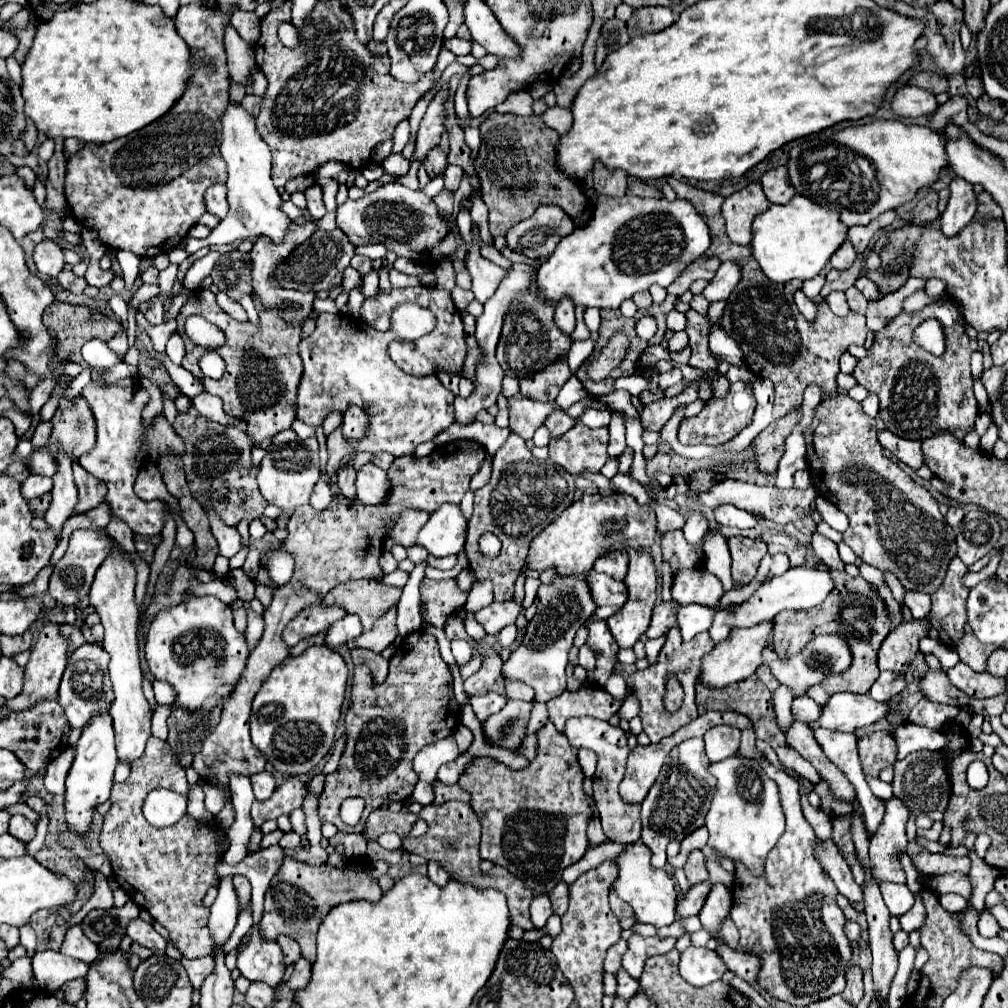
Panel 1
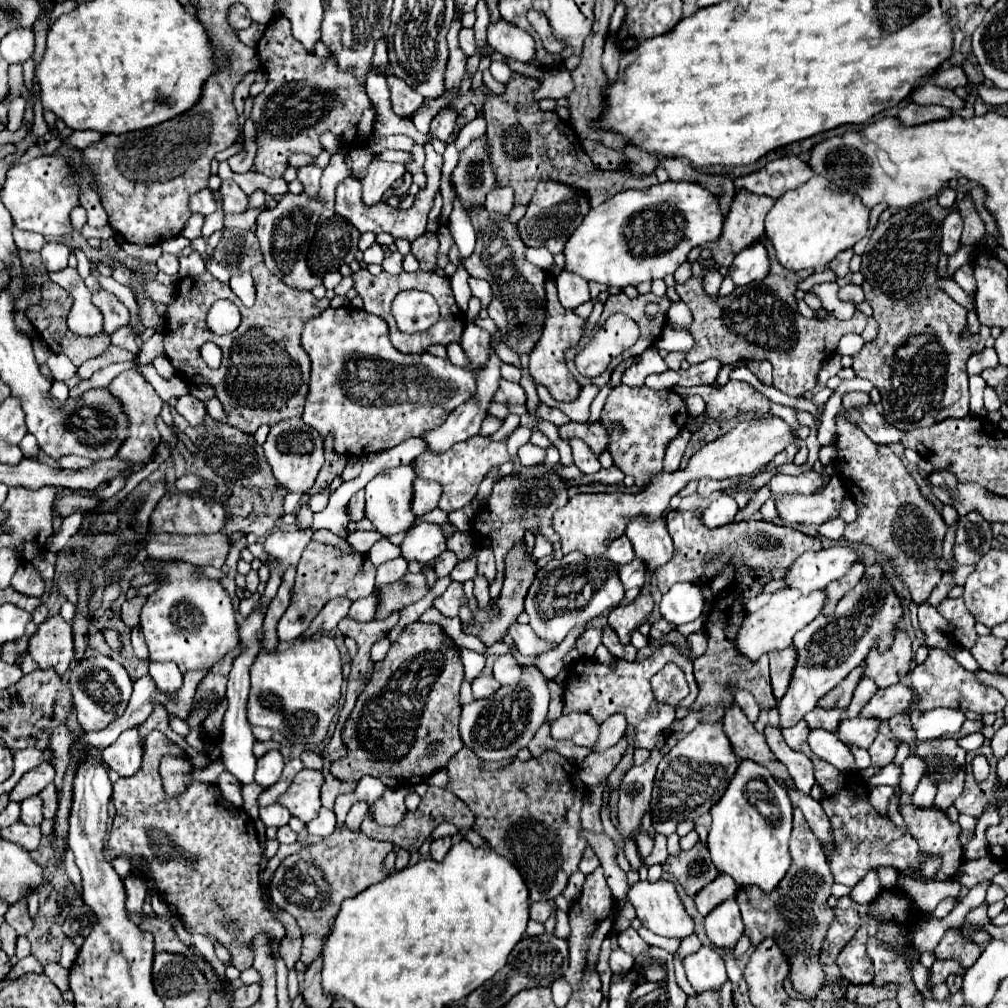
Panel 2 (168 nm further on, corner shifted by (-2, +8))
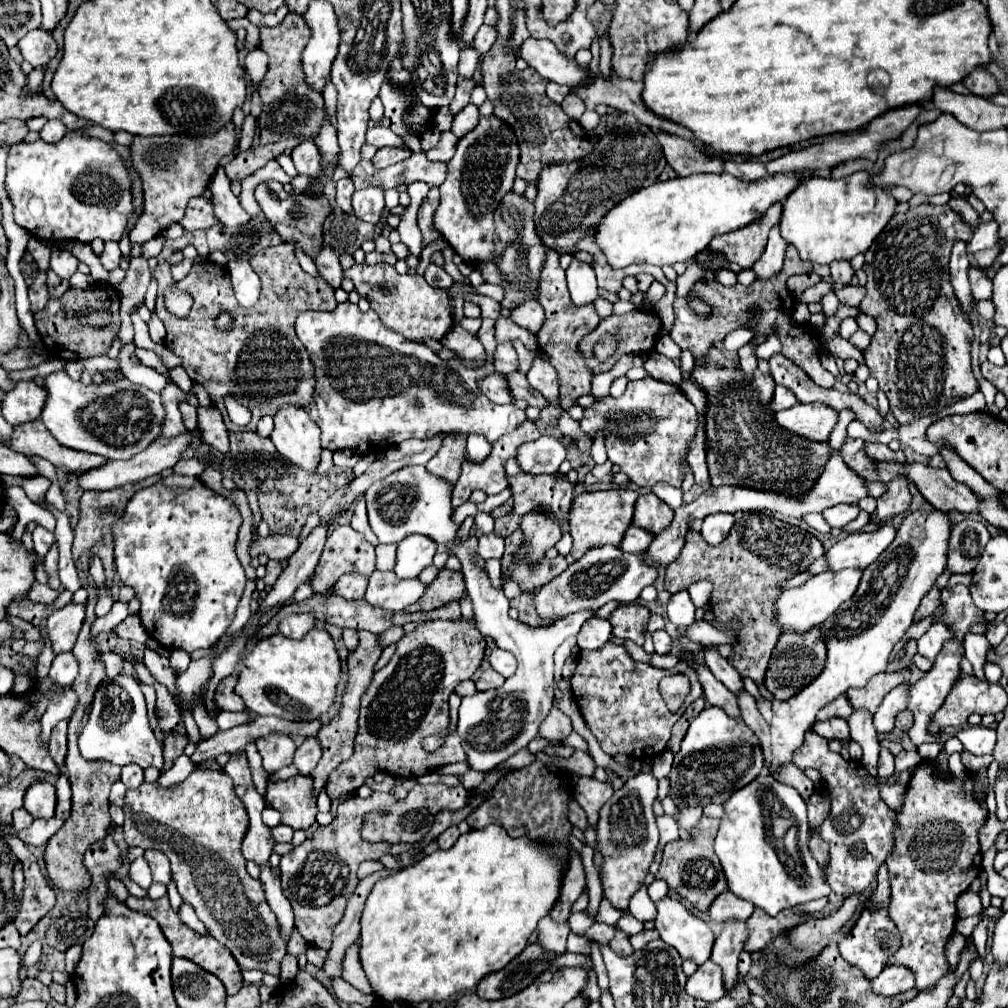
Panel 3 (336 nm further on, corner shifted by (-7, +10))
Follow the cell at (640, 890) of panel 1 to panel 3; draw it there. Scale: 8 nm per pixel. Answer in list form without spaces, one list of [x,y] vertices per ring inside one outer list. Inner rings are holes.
[[[671,895],[659,899],[655,907],[657,917],[653,923],[661,939],[667,945],[675,947],[683,959],[693,957],[697,965],[707,961],[715,941],[715,935],[709,925]]]

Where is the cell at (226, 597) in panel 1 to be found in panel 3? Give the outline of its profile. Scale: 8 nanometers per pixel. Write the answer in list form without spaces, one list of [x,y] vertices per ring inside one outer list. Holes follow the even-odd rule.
[[[115,601],[110,612],[104,617],[95,620],[95,631],[93,635],[97,637],[99,631],[111,631],[116,625],[128,616],[128,603]]]

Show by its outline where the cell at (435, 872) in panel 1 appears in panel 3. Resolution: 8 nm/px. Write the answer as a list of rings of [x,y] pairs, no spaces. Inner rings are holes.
[[[451,827],[451,829],[445,829],[439,837],[437,837],[437,843],[439,843],[439,849],[451,849],[453,843],[457,841],[459,837],[459,829],[457,827]]]

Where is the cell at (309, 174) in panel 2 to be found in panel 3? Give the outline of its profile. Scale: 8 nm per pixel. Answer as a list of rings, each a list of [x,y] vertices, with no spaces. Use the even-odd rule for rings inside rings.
[[[305,141],[305,143],[297,145],[291,153],[291,159],[293,159],[295,169],[297,169],[299,175],[307,175],[309,179],[319,177],[321,157],[319,157],[319,149],[313,141]]]

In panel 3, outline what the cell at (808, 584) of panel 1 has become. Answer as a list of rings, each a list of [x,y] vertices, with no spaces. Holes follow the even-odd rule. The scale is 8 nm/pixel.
[[[883,525],[873,533],[851,533],[839,539],[827,553],[827,569],[865,569],[871,565],[895,539],[895,529],[891,525]]]

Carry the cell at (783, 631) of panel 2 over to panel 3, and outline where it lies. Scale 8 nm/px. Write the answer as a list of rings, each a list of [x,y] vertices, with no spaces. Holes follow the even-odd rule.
[[[843,569],[843,571],[837,571],[837,573],[825,571],[825,573],[811,577],[809,581],[805,581],[803,585],[799,585],[795,589],[785,589],[775,601],[773,617],[775,617],[777,625],[783,631],[791,629],[795,633],[807,633],[807,629],[821,625],[843,601],[853,597],[853,593],[859,585],[861,573],[863,573],[861,569]]]

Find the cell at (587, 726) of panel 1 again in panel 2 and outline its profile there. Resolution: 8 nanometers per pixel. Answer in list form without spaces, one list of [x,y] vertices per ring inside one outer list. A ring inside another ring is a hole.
[[[586,713],[560,715],[550,723],[550,737],[570,739],[576,745],[592,749],[598,739],[598,723],[594,723],[594,719],[590,719],[590,715]]]

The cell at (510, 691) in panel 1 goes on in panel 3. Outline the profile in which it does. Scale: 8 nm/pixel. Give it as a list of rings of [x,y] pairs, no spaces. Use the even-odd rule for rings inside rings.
[[[495,649],[495,651],[489,653],[489,663],[503,677],[511,677],[515,673],[515,669],[517,669],[515,657],[511,653],[507,653],[507,651],[501,651],[501,649]]]

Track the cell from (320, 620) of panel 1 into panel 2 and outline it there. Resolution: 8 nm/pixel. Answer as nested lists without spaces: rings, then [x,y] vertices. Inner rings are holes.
[[[310,541],[310,545],[302,551],[300,563],[298,563],[298,573],[296,573],[296,595],[290,599],[290,607],[278,621],[278,639],[280,641],[294,641],[298,639],[312,619],[320,613],[326,601],[338,595],[346,595],[348,599],[360,599],[364,595],[370,595],[374,591],[376,583],[376,567],[370,563],[368,555],[352,551],[344,553],[340,547],[330,545],[330,543],[320,543],[320,541]]]

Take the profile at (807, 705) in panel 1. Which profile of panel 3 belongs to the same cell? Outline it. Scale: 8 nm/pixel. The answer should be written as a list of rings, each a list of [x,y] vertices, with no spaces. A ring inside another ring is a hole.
[[[833,717],[831,721],[817,721],[813,727],[811,727],[817,735],[825,737],[825,739],[847,739],[849,737],[849,727],[847,727],[847,721],[841,719],[841,717]]]

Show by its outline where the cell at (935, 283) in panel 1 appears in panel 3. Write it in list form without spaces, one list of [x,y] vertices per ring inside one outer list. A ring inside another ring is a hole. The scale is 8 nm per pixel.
[[[989,221],[989,223],[981,223],[979,229],[975,231],[973,239],[967,243],[967,253],[977,253],[981,249],[989,249],[997,243],[997,223]]]

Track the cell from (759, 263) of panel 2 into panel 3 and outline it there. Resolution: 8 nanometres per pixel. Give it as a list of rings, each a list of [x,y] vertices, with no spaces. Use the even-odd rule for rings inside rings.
[[[775,225],[769,233],[769,241],[763,251],[763,257],[759,257],[759,261],[755,261],[755,267],[753,267],[753,273],[757,275],[757,279],[771,279],[775,273],[781,271],[785,247],[787,247],[787,241],[781,237],[779,227]]]

